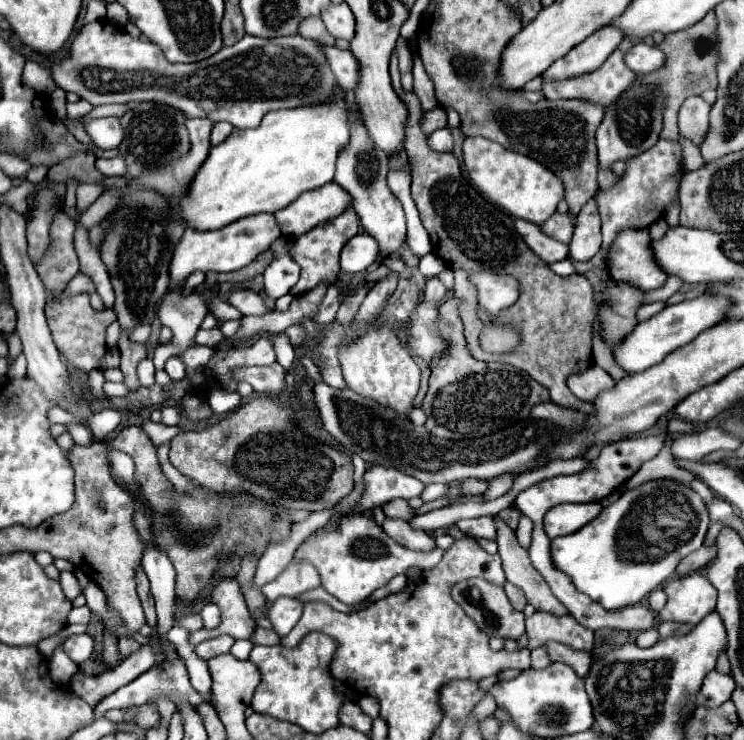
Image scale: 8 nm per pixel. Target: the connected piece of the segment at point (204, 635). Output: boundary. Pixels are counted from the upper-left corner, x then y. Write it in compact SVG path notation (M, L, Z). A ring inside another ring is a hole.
M221 579L219 585L211 591L211 599L215 605L219 605L223 621L219 623L219 629L201 629L191 635L191 645L199 645L213 637L221 637L223 633L229 633L233 639L249 639L257 625L249 617L237 579Z

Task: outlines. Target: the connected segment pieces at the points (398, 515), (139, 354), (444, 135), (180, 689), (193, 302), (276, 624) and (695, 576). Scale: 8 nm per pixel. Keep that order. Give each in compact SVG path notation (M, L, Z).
M397 499L397 501L391 501L387 505L383 505L383 511L387 517L391 519L403 519L403 521L411 521L415 517L415 509L409 507L407 501L403 499Z
M127 335L121 337L119 341L119 351L121 351L121 373L123 373L123 383L127 385L127 389L131 393L135 393L141 385L139 385L139 379L137 379L137 363L141 359L147 357L147 351L145 351L145 345L143 343L133 343L127 339Z
M437 129L429 135L429 147L437 151L453 151L453 135L449 129Z
M175 657L175 661L163 661L155 667L151 667L147 673L139 675L135 681L131 681L129 685L121 687L119 691L115 691L113 695L105 697L97 707L95 707L95 719L103 717L105 711L109 709L123 709L125 705L141 705L141 703L147 703L151 699L159 699L159 697L167 697L169 701L173 701L173 705L181 705L183 701L187 701L189 705L201 705L203 699L201 695L193 689L193 685L189 683L189 675L187 675L187 667L183 665L183 659L181 657Z
M183 287L167 289L163 301L159 301L157 319L163 327L171 329L173 336L169 345L157 347L153 355L157 369L163 369L169 357L181 355L189 347L195 347L195 335L207 313L209 309L201 291L185 295Z
M281 597L277 599L271 609L269 609L269 621L273 623L273 629L285 637L293 627L295 623L299 621L303 613L303 603L297 601L297 599L291 599L291 597Z
M691 573L683 579L671 579L665 585L667 605L661 609L661 621L699 623L715 609L717 591L701 573Z

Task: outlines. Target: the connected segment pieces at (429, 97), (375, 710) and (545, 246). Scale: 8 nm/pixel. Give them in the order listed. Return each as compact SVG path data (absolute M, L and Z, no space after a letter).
M415 55L415 65L413 65L413 77L415 77L415 89L413 91L419 95L421 105L425 107L425 111L437 107L439 103L435 99L433 81L429 79L429 75L427 75L427 71L425 71L425 67L423 67L423 63L421 63L421 59L417 55Z
M361 697L359 701L359 707L369 715L369 717L379 717L379 703L377 703L377 699L373 699L373 697Z
M525 219L515 220L515 229L517 233L523 237L523 241L537 253L537 257L541 257L543 261L547 263L553 263L553 261L561 261L567 257L567 245L565 243L559 243L551 237L547 237L539 225L535 223L529 223Z

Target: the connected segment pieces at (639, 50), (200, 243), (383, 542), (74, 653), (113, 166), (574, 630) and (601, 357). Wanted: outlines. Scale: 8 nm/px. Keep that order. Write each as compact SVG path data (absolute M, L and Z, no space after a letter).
M635 43L627 53L625 53L625 65L633 69L635 73L651 73L663 65L665 57L663 51L649 47L645 43Z
M271 213L243 217L243 219L227 225L227 227L221 227L217 231L185 229L185 235L183 235L181 243L177 245L171 267L169 267L171 283L183 283L193 271L203 271L203 273L207 273L207 271L219 271L219 273L237 271L237 269L249 265L251 261L255 261L255 257L259 253L267 251L271 247L271 243L279 237L281 237L281 231Z
M353 513L343 517L337 527L317 529L311 537L307 537L307 541L297 549L295 561L311 563L319 571L321 585L327 593L345 605L357 605L375 589L385 587L395 575L405 575L411 567L433 569L441 561L443 553L445 551L439 547L431 549L431 553L415 553L387 537L369 513Z
M87 633L85 635L73 635L63 643L63 651L69 655L71 661L75 661L79 665L91 657L93 639Z
M115 157L115 159L97 159L97 169L105 175L105 177L119 177L125 175L125 161L123 157Z
M537 611L527 621L527 649L535 649L545 645L549 639L569 645L577 651L593 649L593 631L579 625L571 615L551 615L545 611Z
M595 321L595 343L593 343L593 349L595 349L595 363L601 369L605 369L615 381L621 381L625 375L629 375L625 369L617 369L615 359L611 357L611 349L607 345L601 345L601 327L599 327L599 321Z

